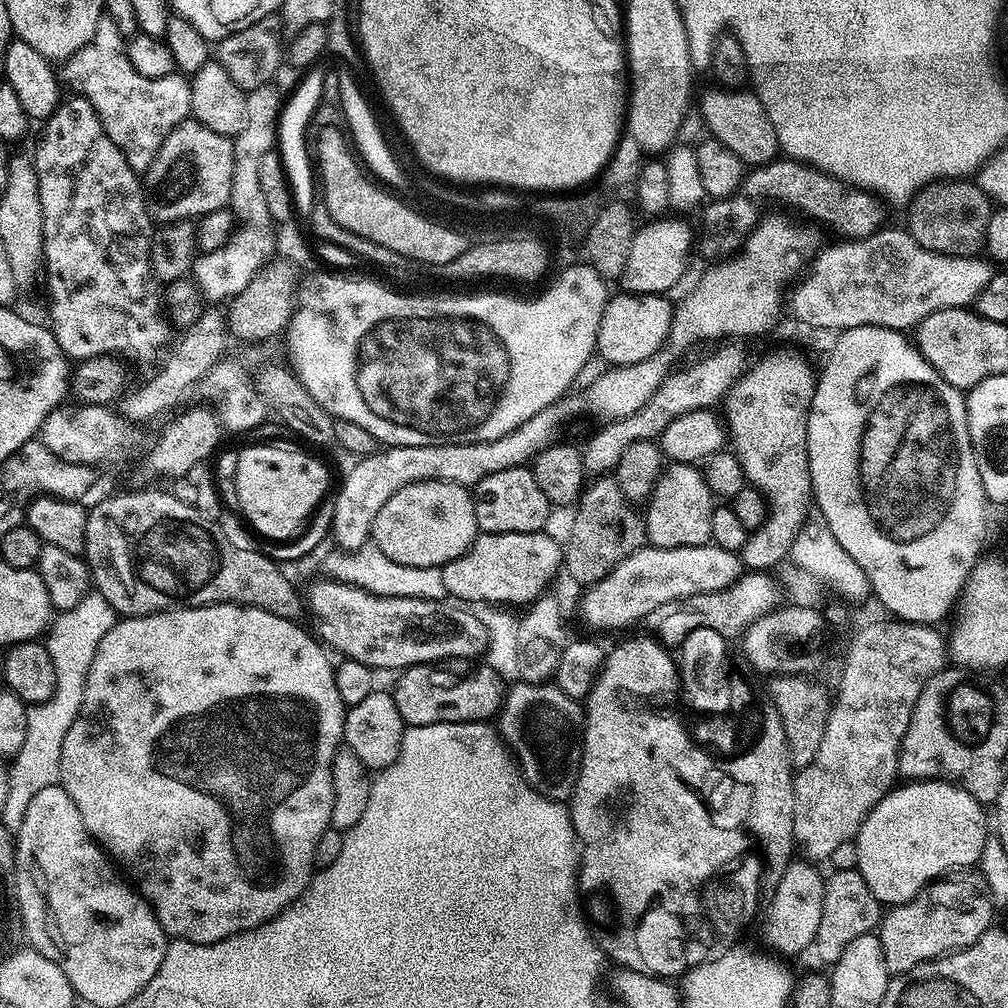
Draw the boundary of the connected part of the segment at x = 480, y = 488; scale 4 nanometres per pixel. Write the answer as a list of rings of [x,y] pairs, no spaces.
[[[531,467],[498,470],[498,474],[482,478],[474,485],[472,501],[476,527],[481,533],[526,534],[543,532],[549,527],[547,524],[550,505],[546,494],[542,494],[542,489],[538,487]]]

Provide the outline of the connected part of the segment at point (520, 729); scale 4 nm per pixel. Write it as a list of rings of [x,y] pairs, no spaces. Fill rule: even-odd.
[[[516,682],[504,693],[498,732],[516,761],[524,782],[552,800],[567,801],[576,785],[584,745],[584,708],[555,683]]]

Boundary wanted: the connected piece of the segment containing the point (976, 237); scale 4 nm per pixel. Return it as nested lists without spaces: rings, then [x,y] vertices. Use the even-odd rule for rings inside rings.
[[[957,178],[927,184],[908,201],[906,211],[906,230],[918,246],[947,256],[980,256],[984,252],[986,226],[990,226],[994,204],[971,179]]]

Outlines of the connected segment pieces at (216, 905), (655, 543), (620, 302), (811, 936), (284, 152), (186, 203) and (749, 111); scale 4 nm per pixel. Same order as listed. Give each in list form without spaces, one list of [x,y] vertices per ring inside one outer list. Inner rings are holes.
[[[207,604],[204,608],[172,608],[169,612],[151,612],[149,616],[130,616],[117,619],[115,626],[106,633],[106,638],[102,638],[102,642],[98,642],[98,650],[94,650],[94,662],[90,662],[90,674],[86,678],[86,694],[82,698],[82,706],[74,718],[74,726],[70,726],[70,730],[66,730],[66,738],[62,738],[62,766],[60,767],[59,785],[66,790],[66,794],[70,794],[74,806],[78,806],[78,814],[82,814],[82,822],[89,834],[92,835],[92,839],[123,869],[136,891],[152,907],[152,913],[164,928],[164,935],[169,938],[189,940],[195,944],[222,942],[234,934],[245,932],[259,924],[265,924],[267,920],[273,920],[280,911],[289,908],[307,890],[308,883],[312,881],[314,869],[317,867],[318,838],[332,822],[332,807],[334,806],[332,763],[336,753],[342,747],[346,706],[342,702],[342,698],[338,698],[336,670],[333,661],[328,661],[329,653],[326,651],[325,645],[315,635],[310,632],[308,634],[304,629],[299,628],[295,624],[296,622],[295,619],[287,616],[270,614],[266,610],[251,608],[245,604]]]
[[[669,463],[657,476],[646,507],[648,512],[643,513],[644,531],[651,547],[702,546],[711,541],[710,514],[714,497],[710,486],[704,481],[703,471],[697,465]]]
[[[627,290],[621,292],[621,296],[609,295],[606,310],[602,310],[602,322],[598,322],[596,352],[609,366],[637,364],[646,358],[650,358],[658,349],[667,345],[668,335],[672,329],[674,304],[668,301],[667,295],[654,292],[629,292]]]
[[[789,863],[779,873],[774,885],[776,893],[768,904],[768,917],[764,920],[764,940],[776,952],[784,956],[796,956],[813,947],[818,934],[818,922],[822,922],[822,898],[825,877],[820,876],[819,867],[811,863]]]
[[[313,65],[303,76],[294,92],[285,99],[280,110],[279,126],[277,128],[277,147],[286,170],[288,184],[293,194],[293,207],[295,213],[304,218],[311,217],[313,202],[316,199],[316,176],[310,151],[310,140],[306,138],[308,130],[313,125],[314,114],[322,98],[322,84],[325,69],[321,65]]]
[[[194,119],[183,120],[174,126],[160,147],[158,154],[148,171],[143,173],[142,183],[150,201],[150,211],[157,221],[189,220],[210,214],[219,208],[228,208],[232,199],[232,183],[234,182],[234,146],[233,137],[214,134],[214,130],[206,130],[202,122]]]
[[[715,86],[709,92],[699,93],[700,116],[708,127],[707,135],[713,140],[722,142],[729,150],[734,150],[745,165],[759,166],[777,159],[780,152],[780,138],[777,136],[762,102],[755,91],[733,90],[723,86]]]

